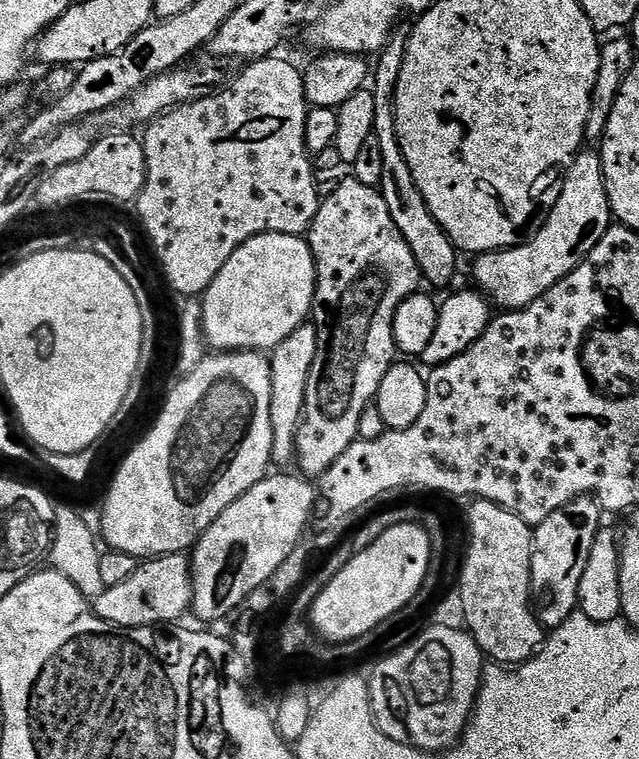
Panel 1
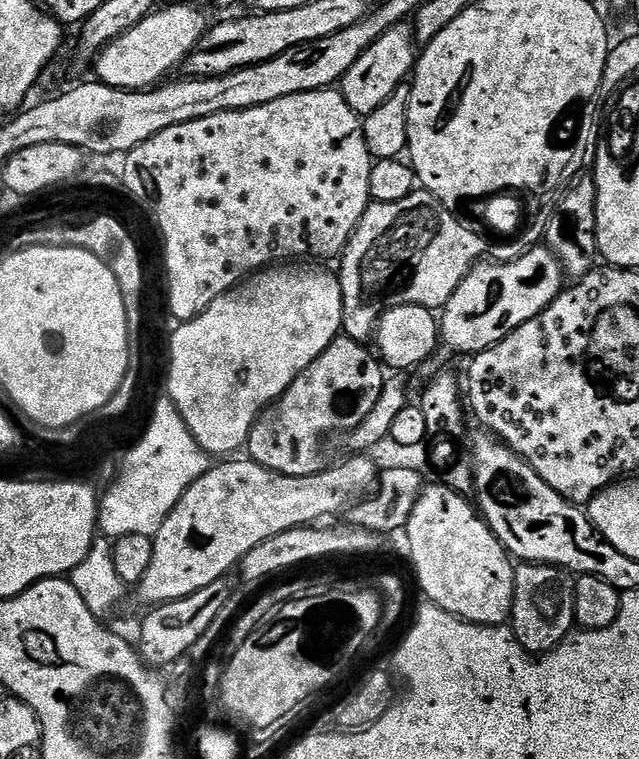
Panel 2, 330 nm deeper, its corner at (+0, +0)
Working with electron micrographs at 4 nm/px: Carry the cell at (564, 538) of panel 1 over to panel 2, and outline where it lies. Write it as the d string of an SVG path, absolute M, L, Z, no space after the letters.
M520 562L515 565L515 570L514 602L510 617L512 632L529 654L550 652L569 639L576 624L573 577L552 564Z

